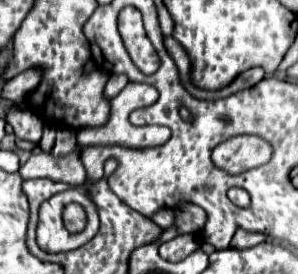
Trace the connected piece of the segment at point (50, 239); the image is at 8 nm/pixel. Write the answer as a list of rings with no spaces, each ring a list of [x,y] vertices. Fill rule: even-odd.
[[[81,187],[63,191],[45,201],[39,209],[39,225],[37,225],[37,243],[43,251],[59,253],[71,251],[85,245],[99,229],[97,213],[93,213],[93,205],[87,201],[87,195]],[[69,203],[77,203],[83,207],[87,215],[87,225],[81,233],[63,233],[63,209]]]

